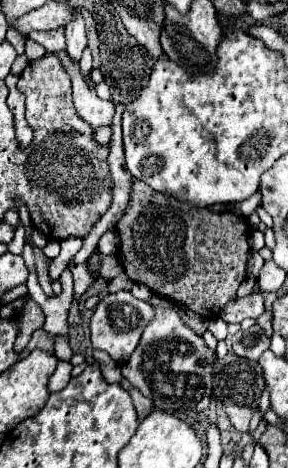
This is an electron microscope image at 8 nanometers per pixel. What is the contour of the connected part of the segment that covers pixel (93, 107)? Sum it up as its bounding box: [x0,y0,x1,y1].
[60,51,114,133]

